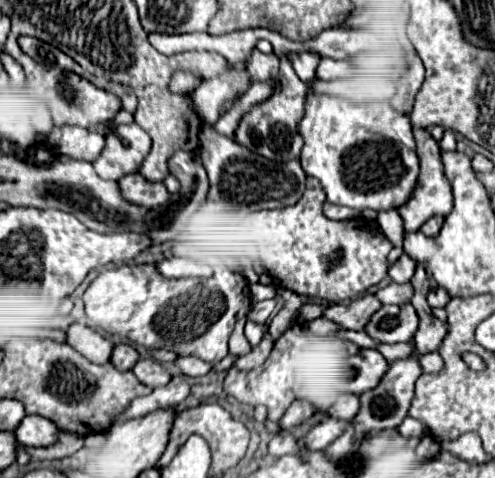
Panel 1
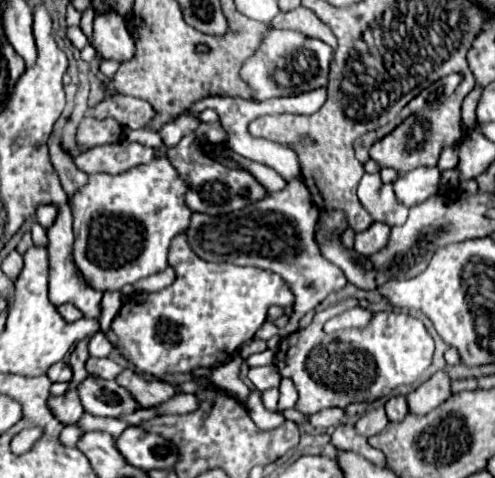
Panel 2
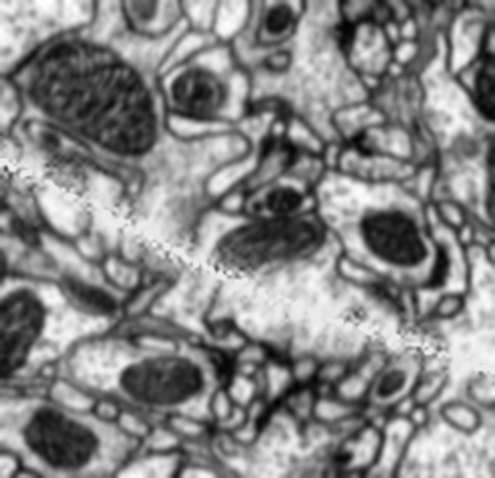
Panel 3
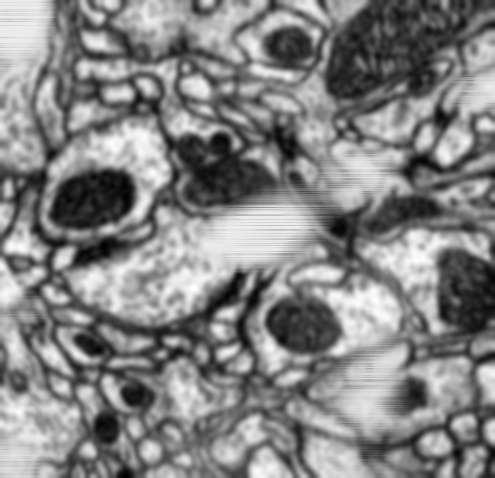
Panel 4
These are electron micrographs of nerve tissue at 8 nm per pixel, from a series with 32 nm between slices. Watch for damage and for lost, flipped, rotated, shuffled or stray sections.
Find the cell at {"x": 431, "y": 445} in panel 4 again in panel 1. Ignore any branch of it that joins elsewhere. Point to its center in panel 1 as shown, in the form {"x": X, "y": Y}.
{"x": 35, "y": 431}

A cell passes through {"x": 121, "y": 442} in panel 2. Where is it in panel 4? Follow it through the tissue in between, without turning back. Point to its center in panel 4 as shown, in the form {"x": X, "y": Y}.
{"x": 125, "y": 397}

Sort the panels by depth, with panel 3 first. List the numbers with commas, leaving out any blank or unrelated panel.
3, 2, 1, 4

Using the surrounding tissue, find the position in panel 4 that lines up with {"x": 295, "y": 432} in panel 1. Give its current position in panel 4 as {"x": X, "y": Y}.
{"x": 168, "y": 447}

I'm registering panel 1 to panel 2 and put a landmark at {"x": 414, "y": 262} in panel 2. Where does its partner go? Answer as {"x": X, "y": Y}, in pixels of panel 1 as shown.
{"x": 99, "y": 220}

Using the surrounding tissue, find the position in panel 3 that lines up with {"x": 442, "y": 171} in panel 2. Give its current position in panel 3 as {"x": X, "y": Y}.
{"x": 27, "y": 195}

